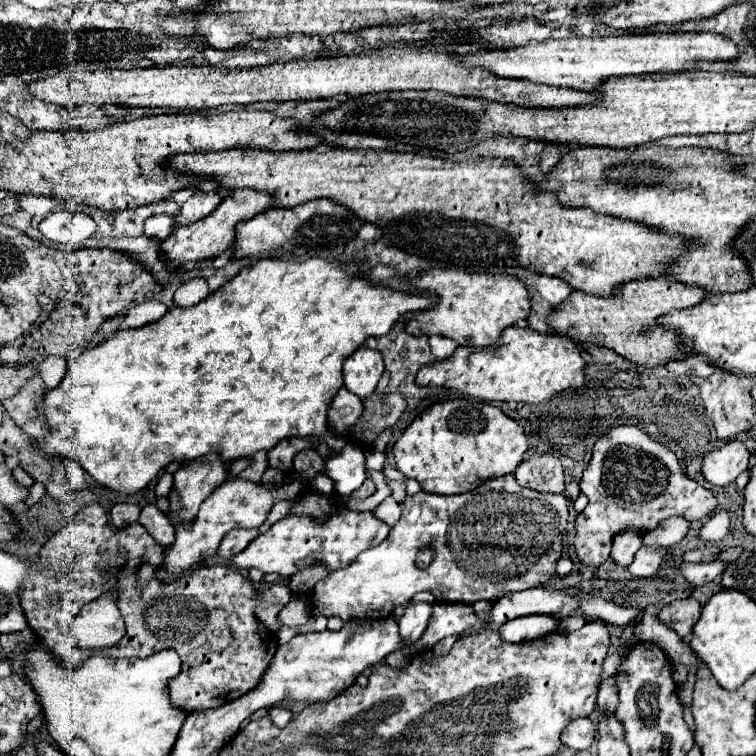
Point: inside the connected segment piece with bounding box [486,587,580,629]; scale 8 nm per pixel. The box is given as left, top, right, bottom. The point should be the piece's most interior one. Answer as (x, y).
(537, 601)

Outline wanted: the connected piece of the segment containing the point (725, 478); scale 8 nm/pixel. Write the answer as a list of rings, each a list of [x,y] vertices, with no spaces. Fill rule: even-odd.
[[[730,441],[722,449],[708,453],[702,461],[704,477],[718,487],[726,487],[736,481],[736,477],[748,471],[750,451],[742,441]]]

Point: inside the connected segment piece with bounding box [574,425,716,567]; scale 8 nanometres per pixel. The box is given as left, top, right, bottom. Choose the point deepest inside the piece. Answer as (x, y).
(632, 482)

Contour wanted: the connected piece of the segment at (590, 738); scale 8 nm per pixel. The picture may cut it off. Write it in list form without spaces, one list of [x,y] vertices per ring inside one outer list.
[[[574,719],[564,731],[562,731],[562,743],[566,747],[572,747],[576,751],[588,749],[596,739],[596,725],[590,719]]]

